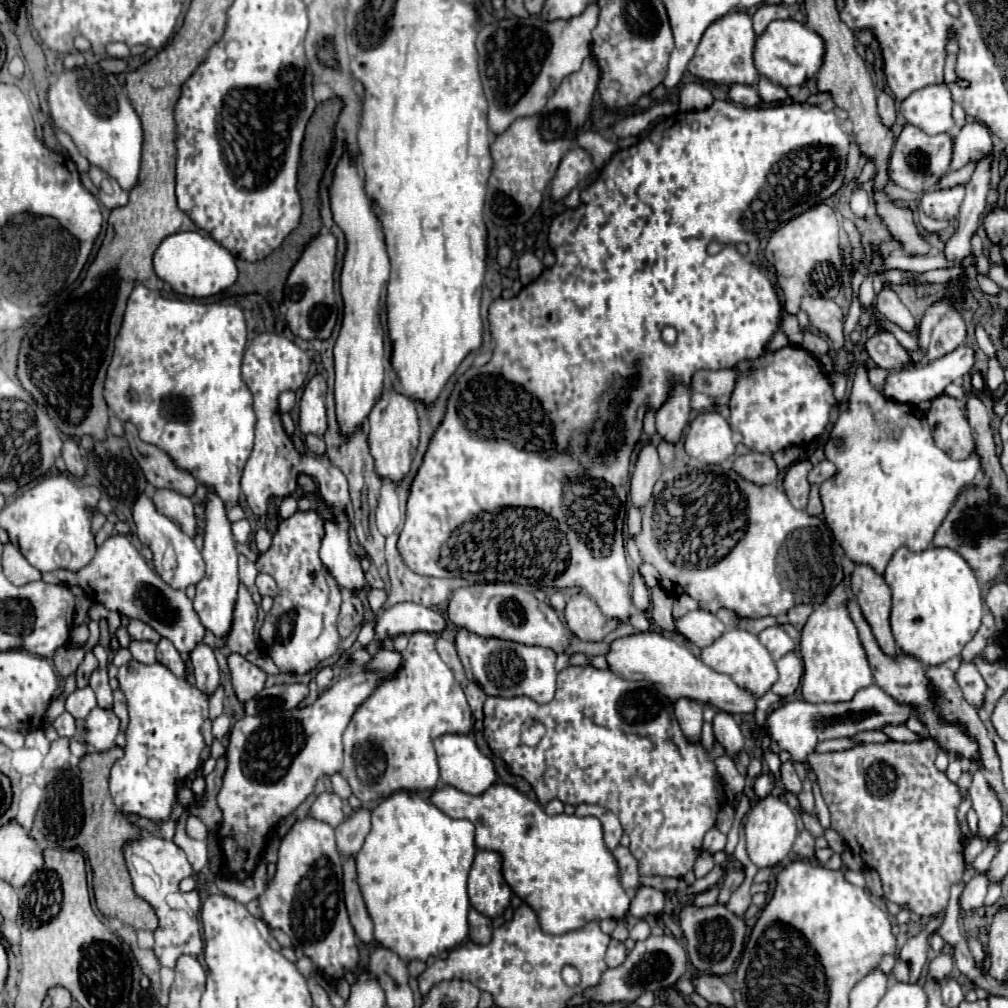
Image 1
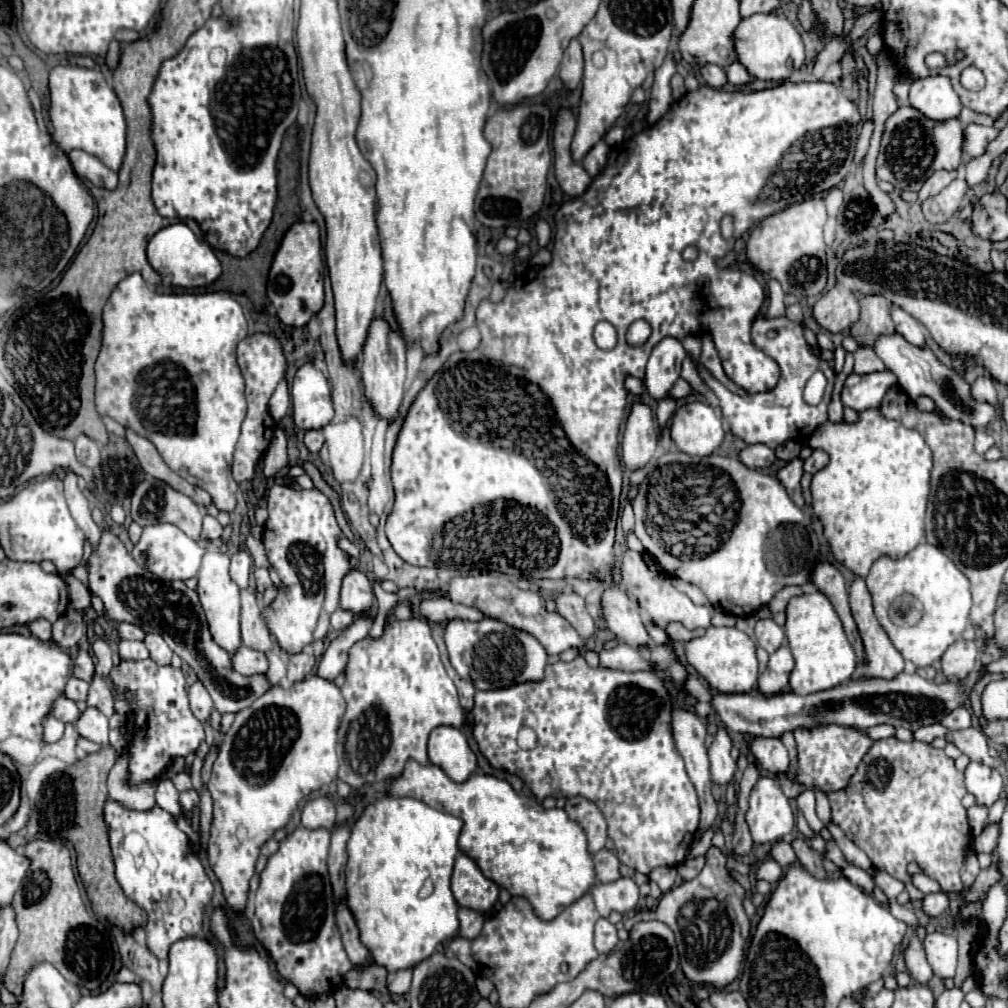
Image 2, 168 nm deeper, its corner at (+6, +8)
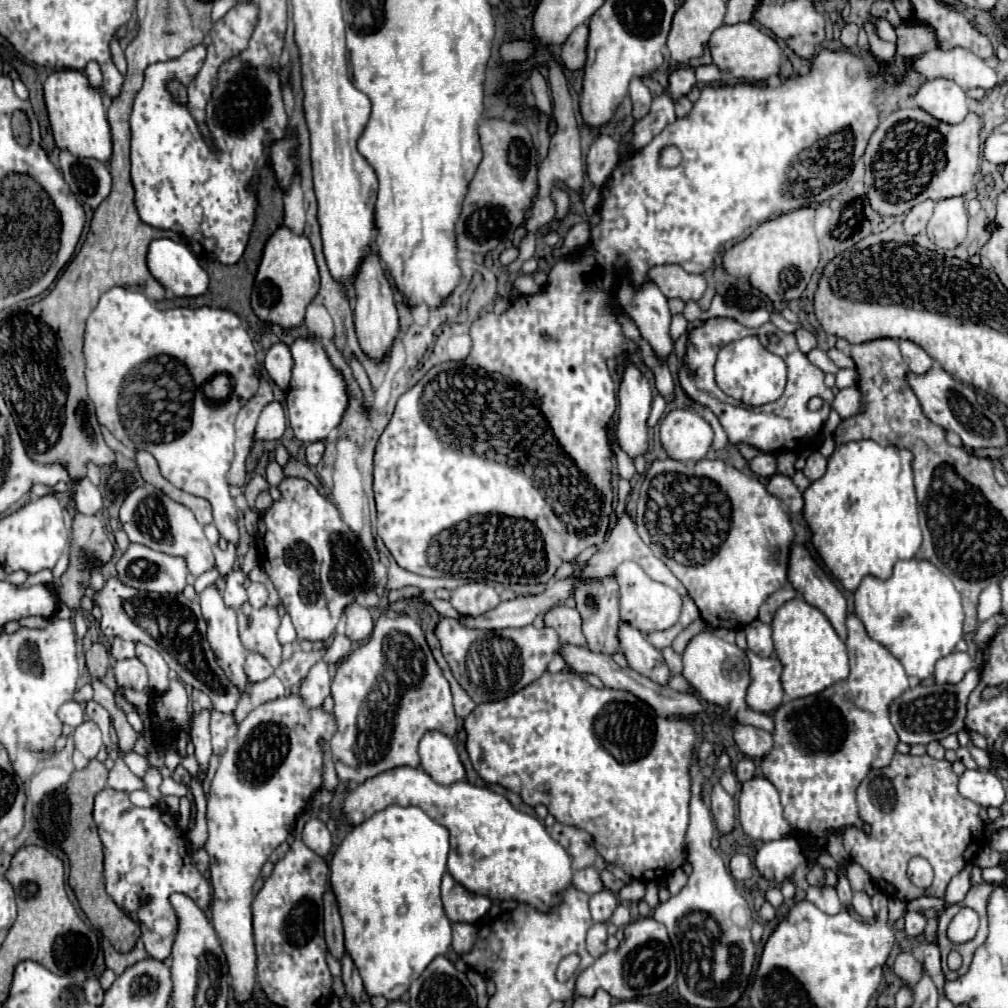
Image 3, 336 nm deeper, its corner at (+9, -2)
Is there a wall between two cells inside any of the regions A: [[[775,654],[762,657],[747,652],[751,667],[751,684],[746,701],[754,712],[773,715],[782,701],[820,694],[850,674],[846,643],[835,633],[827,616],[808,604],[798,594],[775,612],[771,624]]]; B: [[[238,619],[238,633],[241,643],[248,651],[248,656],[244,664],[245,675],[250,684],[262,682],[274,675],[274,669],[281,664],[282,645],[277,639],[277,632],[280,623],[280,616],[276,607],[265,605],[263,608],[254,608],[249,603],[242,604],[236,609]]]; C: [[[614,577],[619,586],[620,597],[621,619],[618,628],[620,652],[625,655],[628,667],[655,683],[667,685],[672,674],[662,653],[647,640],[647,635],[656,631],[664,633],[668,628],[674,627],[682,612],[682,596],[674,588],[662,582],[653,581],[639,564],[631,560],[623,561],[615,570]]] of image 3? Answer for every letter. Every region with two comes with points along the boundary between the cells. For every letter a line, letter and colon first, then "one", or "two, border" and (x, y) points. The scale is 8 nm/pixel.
A: two, border (774, 654), (782, 665), (780, 682), (785, 698)
B: two, border (248, 653), (259, 653), (273, 669)
C: two, border (621, 619), (627, 620), (646, 635)

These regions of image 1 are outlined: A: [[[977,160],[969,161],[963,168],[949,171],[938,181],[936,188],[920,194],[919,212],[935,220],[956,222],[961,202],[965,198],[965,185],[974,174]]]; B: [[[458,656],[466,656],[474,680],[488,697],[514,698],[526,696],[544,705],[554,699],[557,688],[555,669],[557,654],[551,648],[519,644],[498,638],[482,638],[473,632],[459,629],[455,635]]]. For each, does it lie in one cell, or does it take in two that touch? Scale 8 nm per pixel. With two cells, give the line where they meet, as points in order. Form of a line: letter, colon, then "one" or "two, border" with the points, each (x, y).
A: two, border (964, 185), (958, 184), (936, 188)
B: one

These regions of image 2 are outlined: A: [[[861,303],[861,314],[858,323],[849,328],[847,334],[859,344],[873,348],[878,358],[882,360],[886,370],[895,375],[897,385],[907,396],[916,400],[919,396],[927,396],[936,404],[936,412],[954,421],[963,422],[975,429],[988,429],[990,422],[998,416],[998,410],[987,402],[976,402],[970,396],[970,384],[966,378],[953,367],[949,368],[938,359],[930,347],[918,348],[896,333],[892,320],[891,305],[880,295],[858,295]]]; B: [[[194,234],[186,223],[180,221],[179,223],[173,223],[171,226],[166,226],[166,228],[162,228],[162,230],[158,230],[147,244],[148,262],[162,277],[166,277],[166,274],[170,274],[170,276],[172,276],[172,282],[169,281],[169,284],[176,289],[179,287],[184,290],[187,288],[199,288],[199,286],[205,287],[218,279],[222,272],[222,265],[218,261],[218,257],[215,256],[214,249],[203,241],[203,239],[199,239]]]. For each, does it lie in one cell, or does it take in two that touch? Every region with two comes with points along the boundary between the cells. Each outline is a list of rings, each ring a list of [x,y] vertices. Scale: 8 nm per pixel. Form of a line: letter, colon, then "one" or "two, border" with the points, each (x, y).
A: two, border (896, 333), (882, 335), (873, 344), (873, 347)
B: one

